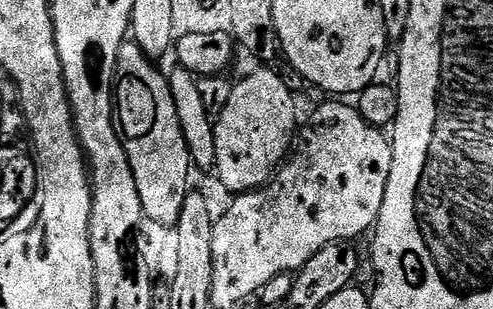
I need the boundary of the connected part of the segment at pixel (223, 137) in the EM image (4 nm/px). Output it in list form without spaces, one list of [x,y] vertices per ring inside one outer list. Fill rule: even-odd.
[[[259,66],[256,72],[249,73],[240,84],[236,83],[232,87],[225,110],[221,110],[221,114],[214,121],[217,154],[213,169],[214,175],[219,175],[220,182],[231,191],[231,194],[253,192],[264,187],[284,163],[297,132],[295,100],[296,97],[286,88],[282,79],[266,66]]]

